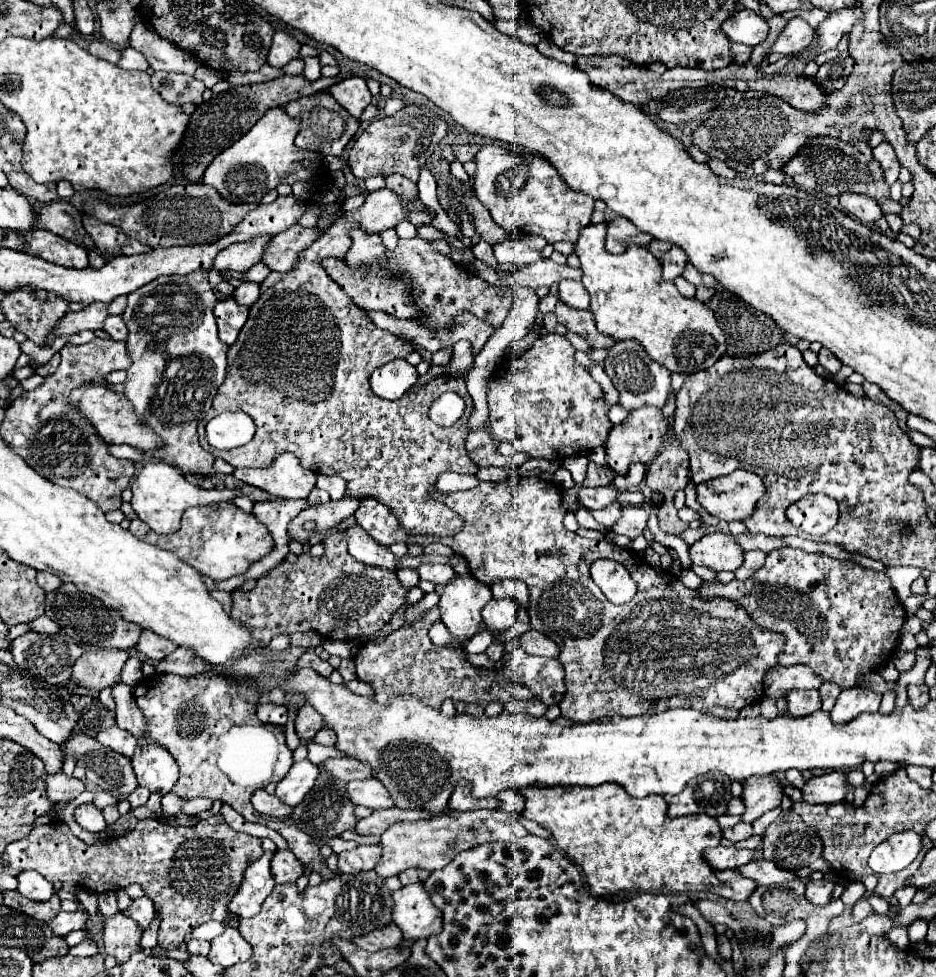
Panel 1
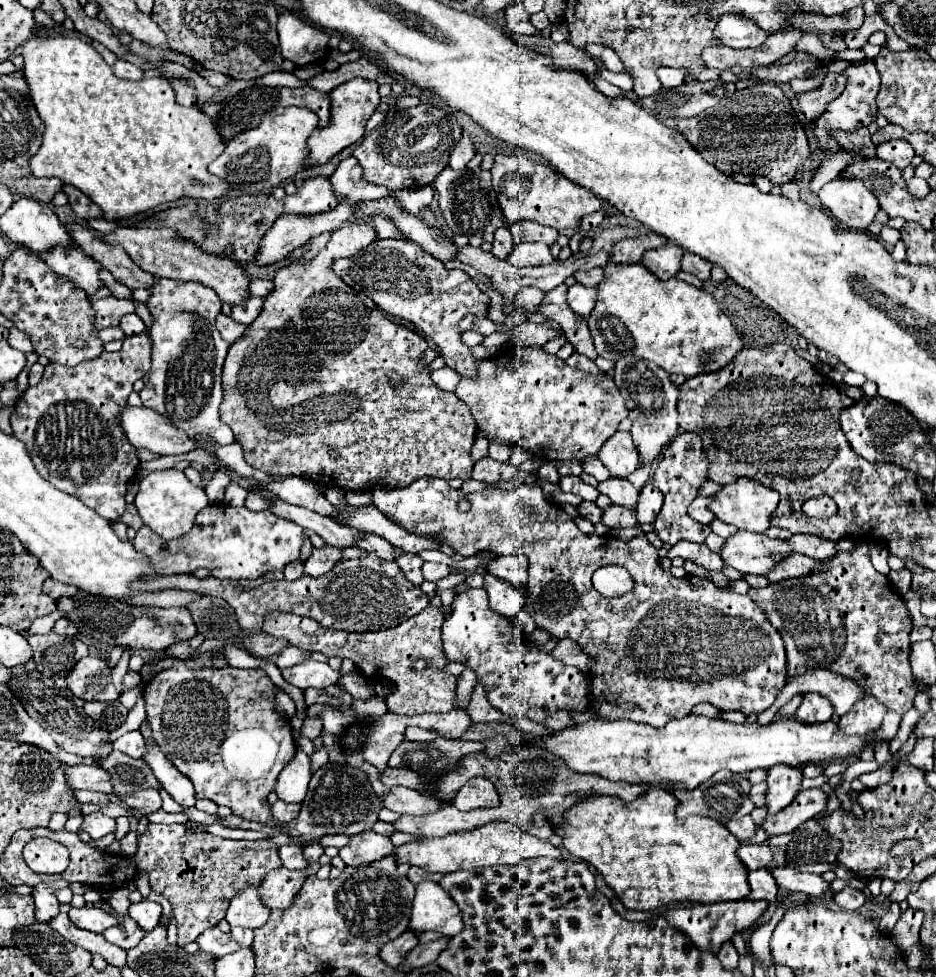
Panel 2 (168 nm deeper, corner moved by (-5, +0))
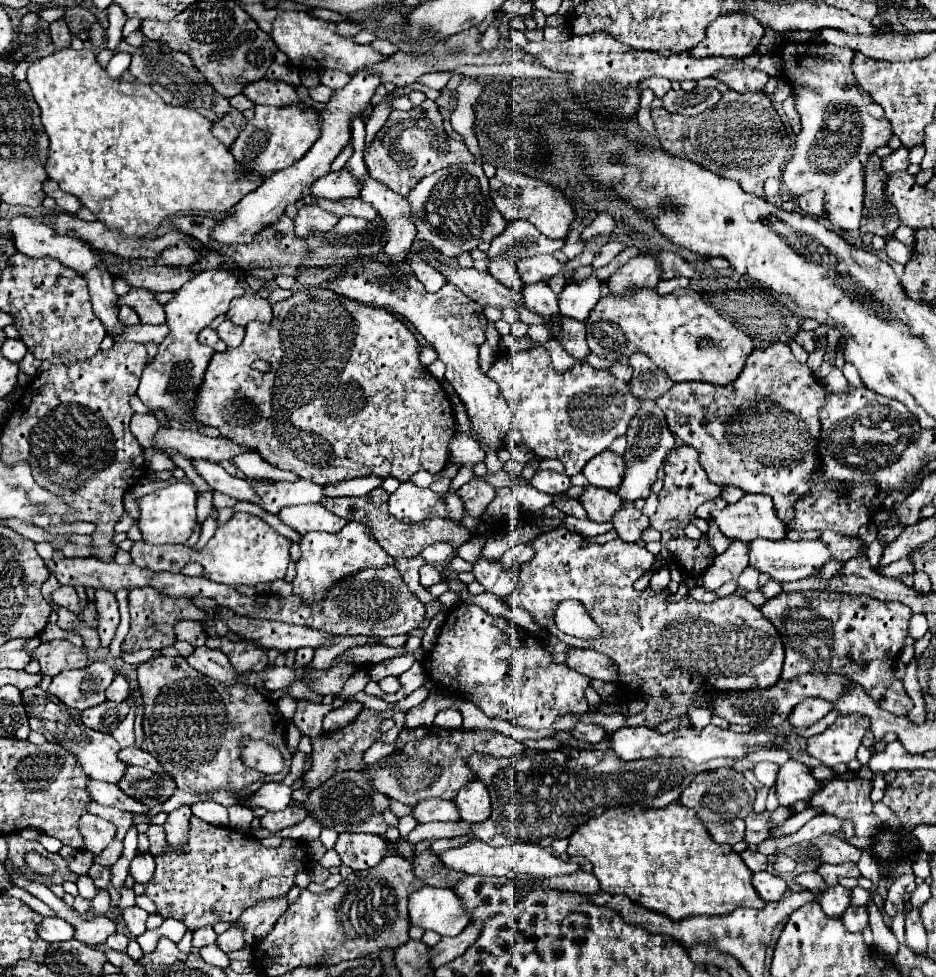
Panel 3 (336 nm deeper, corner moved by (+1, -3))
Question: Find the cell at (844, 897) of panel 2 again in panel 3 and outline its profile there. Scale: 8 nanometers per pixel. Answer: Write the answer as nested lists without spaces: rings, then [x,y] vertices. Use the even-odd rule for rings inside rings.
[[[848,906],[842,914],[842,924],[850,932],[862,932],[864,926],[868,926],[868,912],[864,906]]]

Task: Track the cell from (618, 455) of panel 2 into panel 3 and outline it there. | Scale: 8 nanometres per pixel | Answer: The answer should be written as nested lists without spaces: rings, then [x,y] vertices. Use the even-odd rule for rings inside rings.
[[[604,450],[602,454],[594,456],[586,464],[586,470],[582,470],[582,474],[588,478],[592,486],[600,486],[608,490],[620,486],[624,472],[626,472],[624,456],[618,456],[612,450]]]

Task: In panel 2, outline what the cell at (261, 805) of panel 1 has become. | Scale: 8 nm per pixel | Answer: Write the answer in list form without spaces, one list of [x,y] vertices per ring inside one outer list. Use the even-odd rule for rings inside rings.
[[[276,801],[276,803],[272,805],[272,817],[274,817],[278,823],[288,823],[288,821],[296,819],[298,813],[300,813],[300,805],[282,803],[282,801]]]

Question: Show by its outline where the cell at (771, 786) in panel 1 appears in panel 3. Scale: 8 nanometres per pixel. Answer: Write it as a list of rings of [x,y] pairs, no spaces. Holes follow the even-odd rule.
[[[794,760],[780,766],[774,784],[780,806],[792,806],[796,800],[808,798],[810,792],[818,786],[818,782],[808,774],[808,770],[810,770],[808,766],[804,768],[804,764]]]

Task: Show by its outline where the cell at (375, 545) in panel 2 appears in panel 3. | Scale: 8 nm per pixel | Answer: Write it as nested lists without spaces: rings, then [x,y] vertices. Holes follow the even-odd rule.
[[[300,504],[300,506],[286,506],[280,510],[280,520],[292,526],[298,534],[306,534],[312,530],[336,534],[342,530],[348,520],[332,514],[322,504]]]

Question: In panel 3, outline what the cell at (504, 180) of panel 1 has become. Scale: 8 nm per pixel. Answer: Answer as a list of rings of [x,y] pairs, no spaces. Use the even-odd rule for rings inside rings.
[[[498,168],[496,176],[490,178],[490,196],[496,204],[496,208],[506,216],[508,222],[528,220],[548,238],[564,238],[574,224],[572,202],[558,188],[554,188],[552,184],[548,184],[542,178],[532,178],[528,174],[516,172],[516,170]]]

